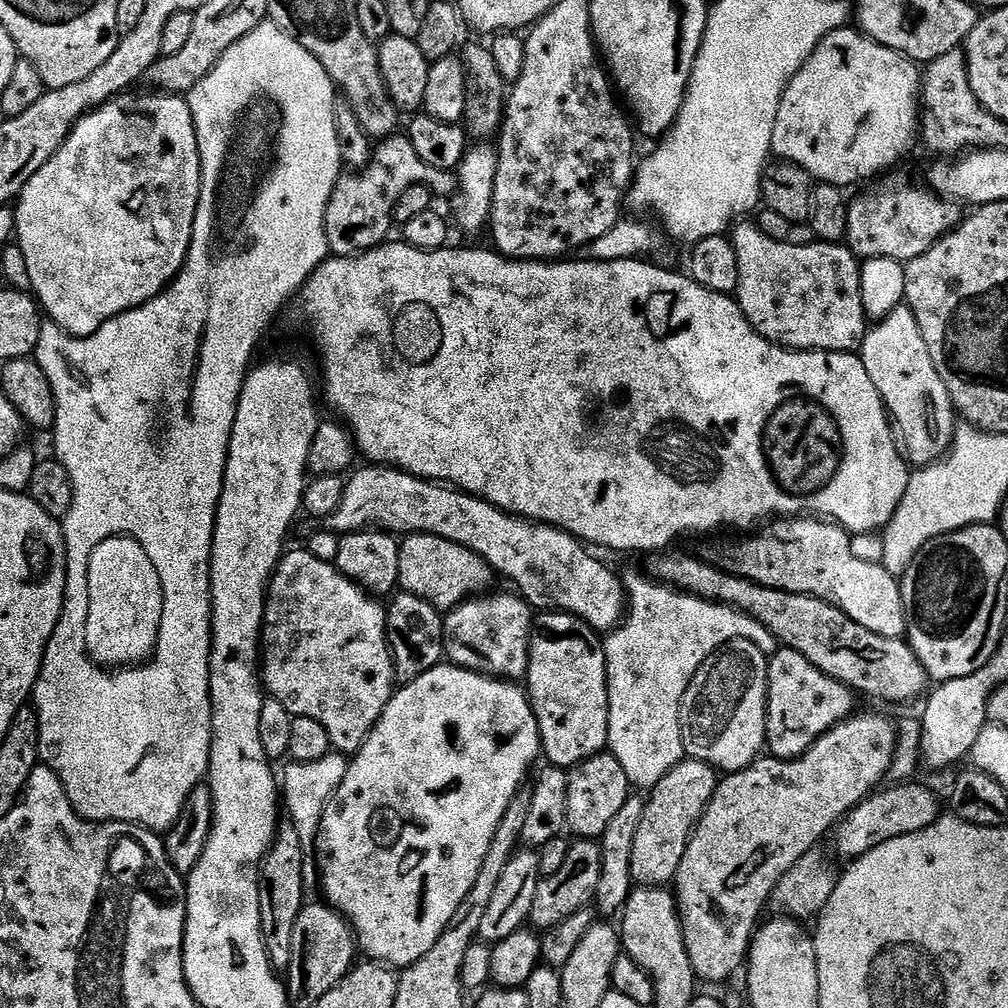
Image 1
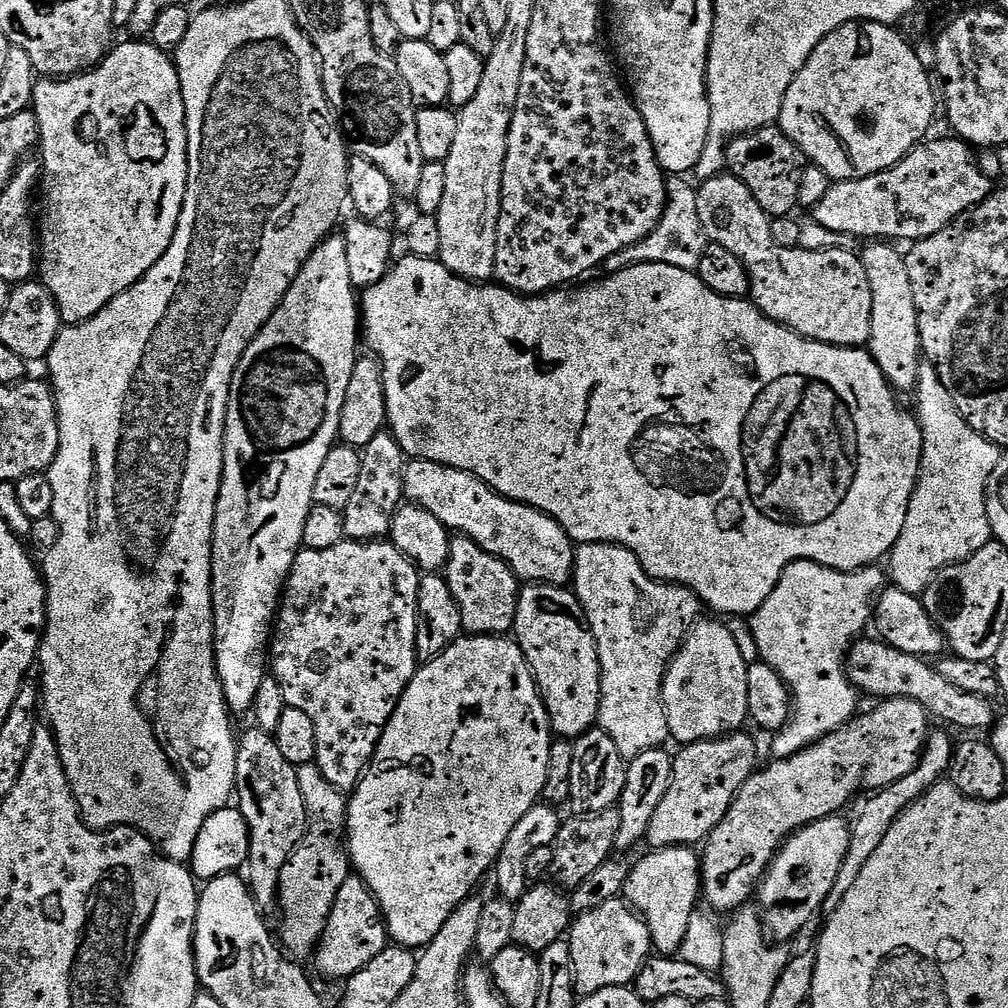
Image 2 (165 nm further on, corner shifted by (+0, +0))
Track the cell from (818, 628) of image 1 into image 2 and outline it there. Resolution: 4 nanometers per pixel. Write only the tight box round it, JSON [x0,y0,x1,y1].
[846,639,998,730]

